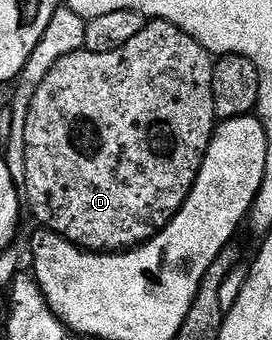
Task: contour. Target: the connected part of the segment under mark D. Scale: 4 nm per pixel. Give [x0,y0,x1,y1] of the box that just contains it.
[24,20,216,252]

